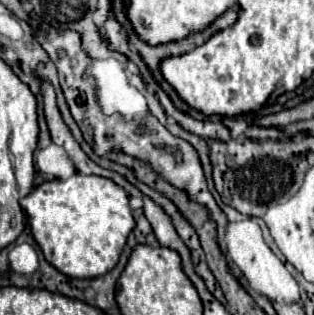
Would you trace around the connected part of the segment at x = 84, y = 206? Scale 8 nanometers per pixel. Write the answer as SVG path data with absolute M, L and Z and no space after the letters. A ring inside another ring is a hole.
M75 173L73 177L61 181L61 179L53 179L53 181L45 181L43 185L35 187L27 197L21 199L21 207L25 211L27 223L33 231L35 241L39 243L45 259L59 269L61 273L69 275L69 277L99 277L105 275L107 271L111 271L117 261L119 255L127 243L129 233L135 229L135 219L133 219L133 211L129 207L129 195L123 187L119 187L117 183L113 183L107 177L99 177L99 175L79 175Z

